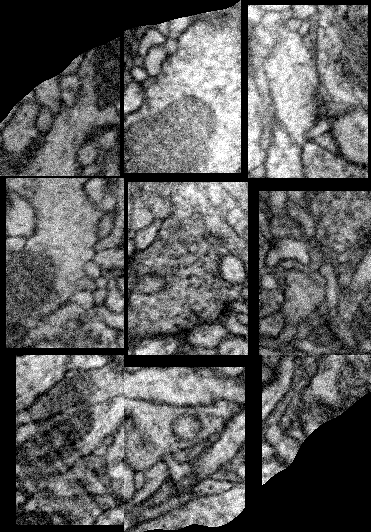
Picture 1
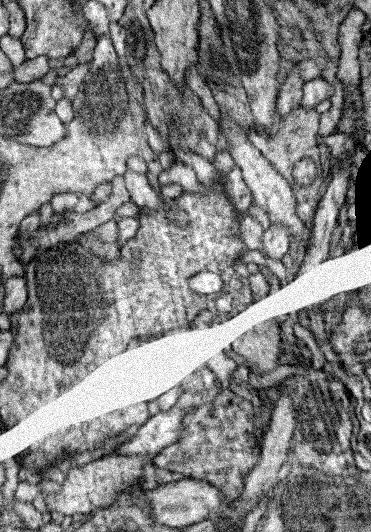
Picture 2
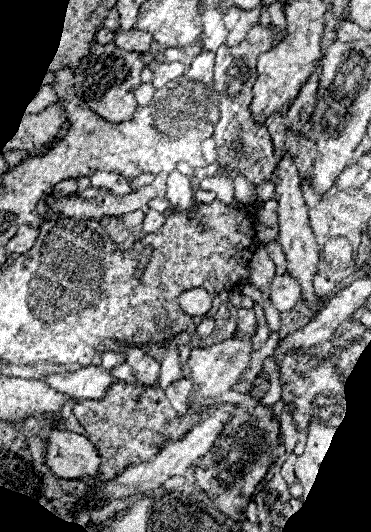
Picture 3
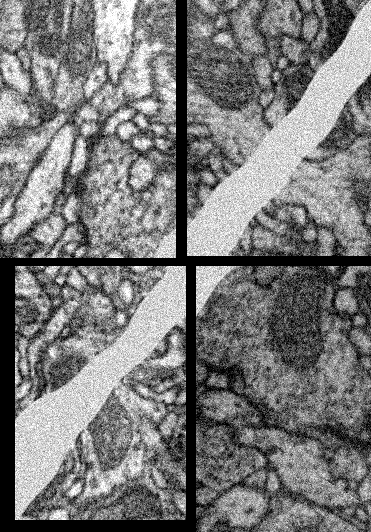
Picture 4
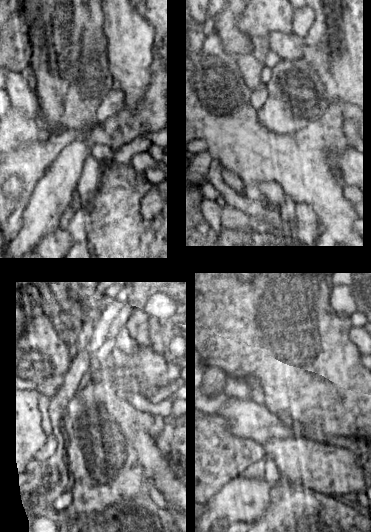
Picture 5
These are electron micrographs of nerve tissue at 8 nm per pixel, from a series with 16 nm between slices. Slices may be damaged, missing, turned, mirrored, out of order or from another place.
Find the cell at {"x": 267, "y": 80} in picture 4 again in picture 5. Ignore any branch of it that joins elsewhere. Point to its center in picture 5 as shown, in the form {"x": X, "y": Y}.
{"x": 251, "y": 67}

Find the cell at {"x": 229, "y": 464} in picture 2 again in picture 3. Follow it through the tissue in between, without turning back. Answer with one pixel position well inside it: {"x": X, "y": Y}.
{"x": 125, "y": 427}

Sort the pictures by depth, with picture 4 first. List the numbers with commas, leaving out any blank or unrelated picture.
4, 5, 1, 2, 3

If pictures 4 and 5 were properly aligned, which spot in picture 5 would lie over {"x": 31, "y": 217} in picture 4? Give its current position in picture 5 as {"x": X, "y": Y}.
{"x": 38, "y": 231}

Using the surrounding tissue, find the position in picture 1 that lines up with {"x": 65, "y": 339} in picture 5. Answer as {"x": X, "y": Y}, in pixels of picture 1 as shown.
{"x": 314, "y": 365}

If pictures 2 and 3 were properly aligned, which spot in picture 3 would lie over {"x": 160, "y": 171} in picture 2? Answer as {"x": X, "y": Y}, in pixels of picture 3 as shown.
{"x": 204, "y": 177}

